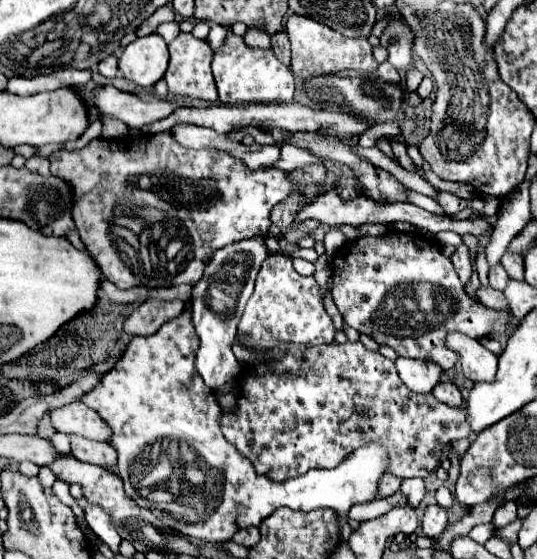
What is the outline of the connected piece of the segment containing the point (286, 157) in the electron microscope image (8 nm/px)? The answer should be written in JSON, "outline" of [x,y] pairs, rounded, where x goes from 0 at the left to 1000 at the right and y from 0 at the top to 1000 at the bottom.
{"outline":[[[523,258],[523,290],[516,290],[516,301],[538,308],[538,304],[553,304],[557,297],[575,293],[575,290],[587,293],[587,286],[598,290],[598,293],[609,293],[601,283],[590,283],[590,279],[583,279],[583,275],[572,272],[572,268],[557,268],[557,265],[549,265],[549,261]]]}

